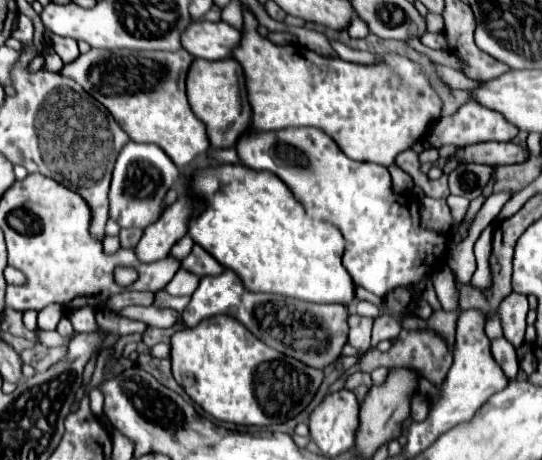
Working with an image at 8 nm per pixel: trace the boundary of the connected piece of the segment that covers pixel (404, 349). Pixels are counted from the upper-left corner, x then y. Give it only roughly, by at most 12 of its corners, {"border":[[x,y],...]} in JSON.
{"border":[[400,332],[388,352],[364,352],[330,387],[354,372],[408,368],[442,384],[452,354],[434,332]]}

